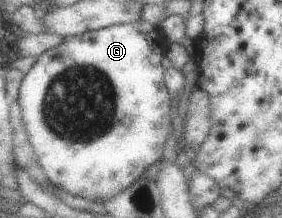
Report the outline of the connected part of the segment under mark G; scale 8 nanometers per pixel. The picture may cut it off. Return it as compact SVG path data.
M142 19L137 22L119 25L110 25L93 31L86 31L77 35L62 37L62 42L43 52L34 63L32 68L25 73L18 92L17 102L21 106L21 119L25 128L27 139L33 149L37 163L37 170L41 175L47 176L58 189L80 196L86 200L108 200L120 194L124 188L128 188L134 180L138 180L144 170L158 162L164 150L164 142L168 140L169 131L172 131L172 116L169 113L170 97L168 88L164 83L162 57L165 55L168 42L164 40L164 34L156 30L156 26Z

